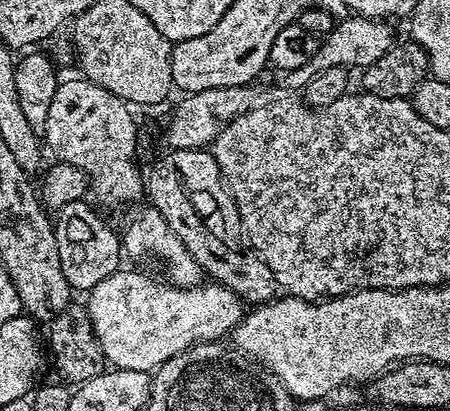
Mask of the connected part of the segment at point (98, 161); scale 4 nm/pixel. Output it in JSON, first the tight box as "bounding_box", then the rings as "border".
{"bounding_box":[43,78,143,207],"border":[[[62,78],[55,89],[55,98],[51,100],[51,110],[47,113],[47,125],[43,132],[44,142],[54,151],[56,158],[67,165],[83,169],[89,178],[92,198],[117,207],[120,203],[133,203],[143,195],[143,171],[137,168],[137,123],[133,120],[130,104],[115,97],[107,89],[95,85],[90,79]]]}

